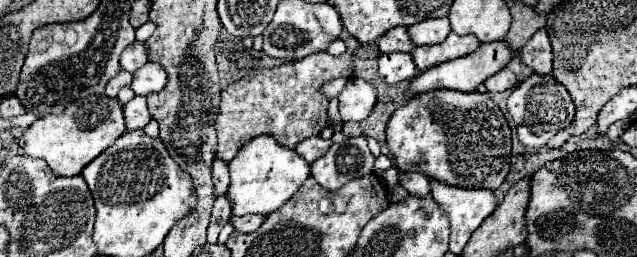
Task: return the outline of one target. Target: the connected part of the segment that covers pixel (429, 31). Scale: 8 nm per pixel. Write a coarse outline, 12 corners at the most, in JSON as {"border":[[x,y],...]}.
{"border":[[429,18],[407,28],[415,46],[439,44],[451,32],[449,18]]}

